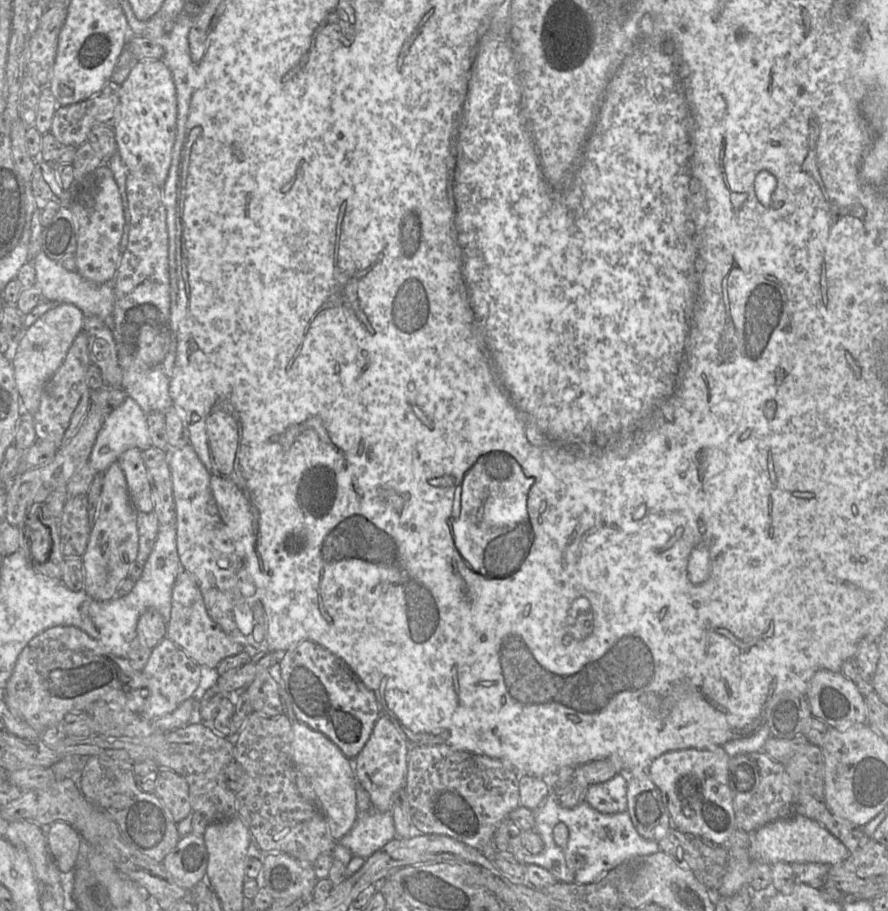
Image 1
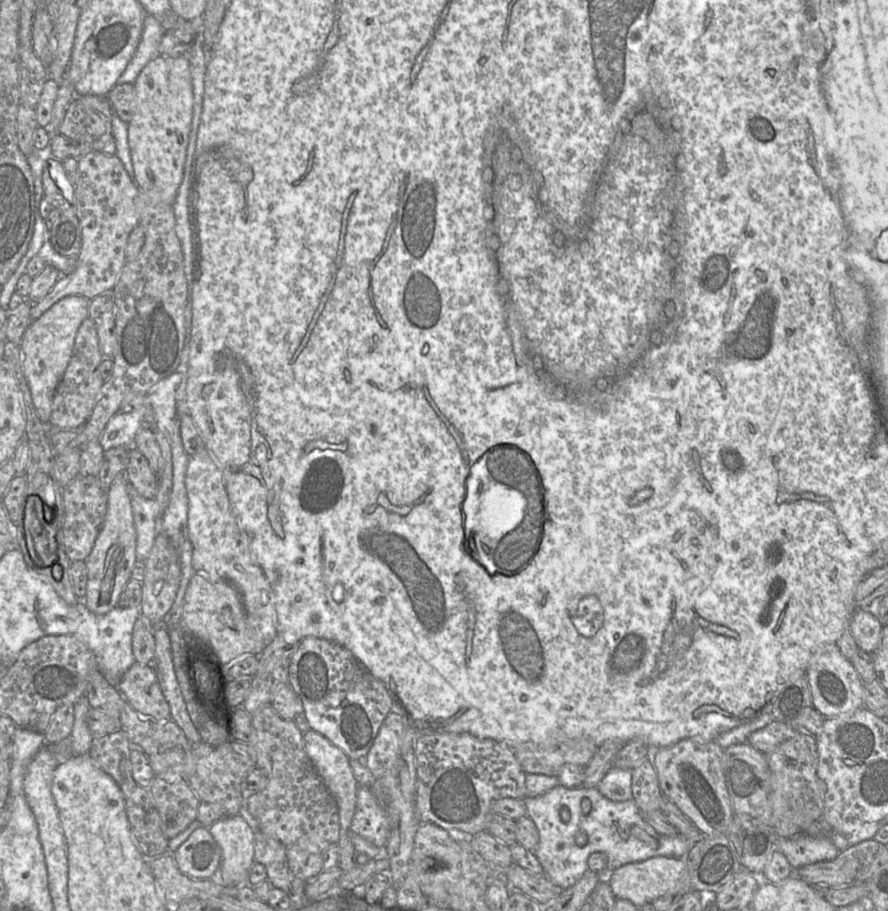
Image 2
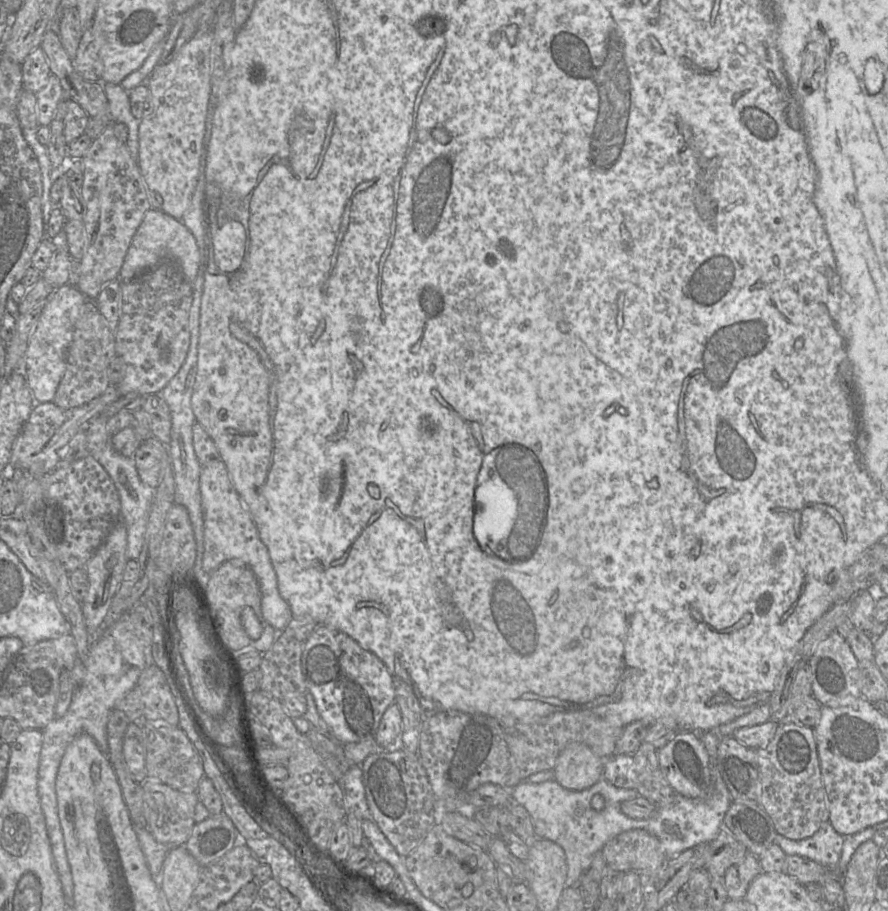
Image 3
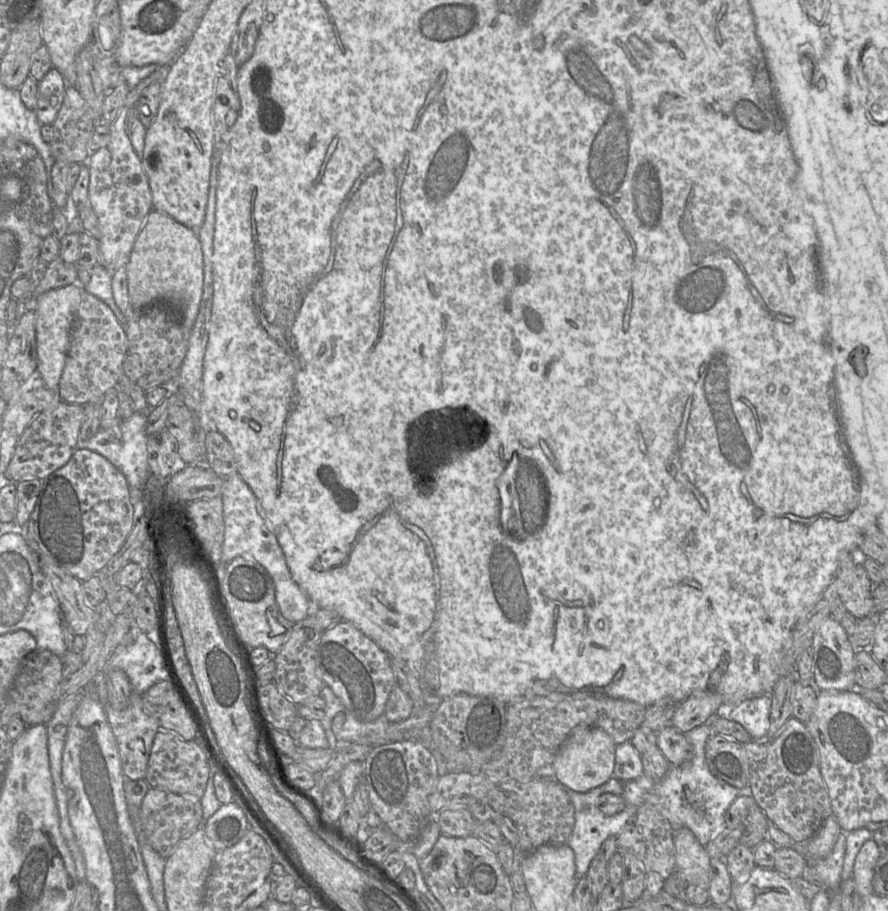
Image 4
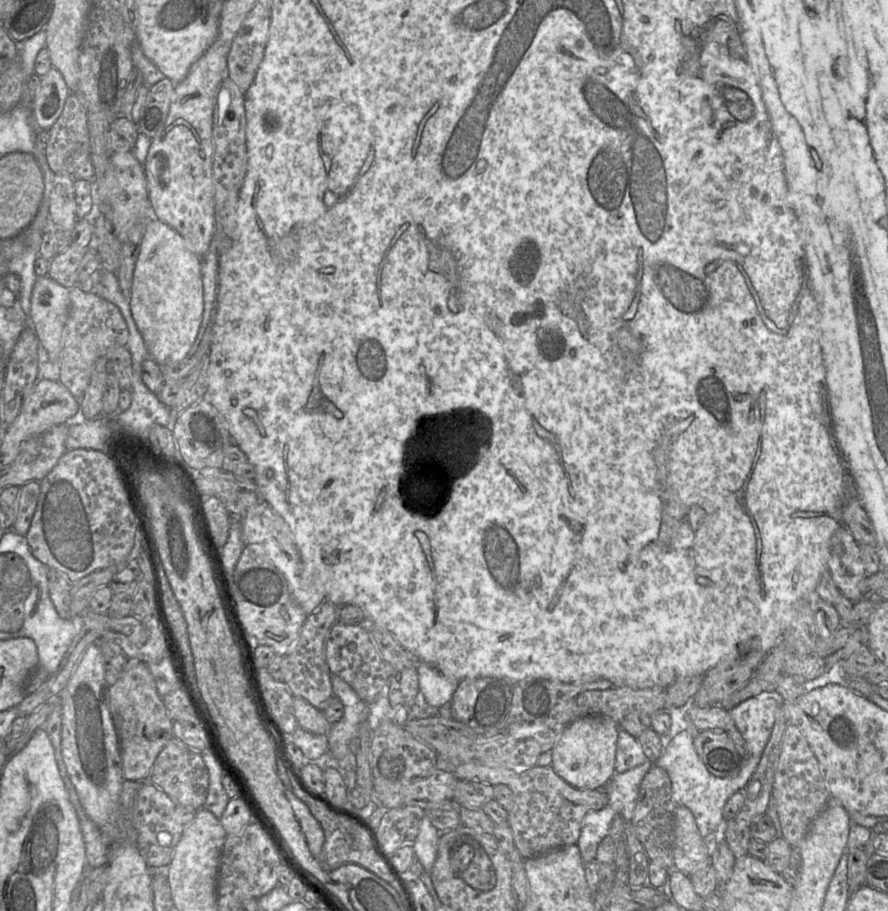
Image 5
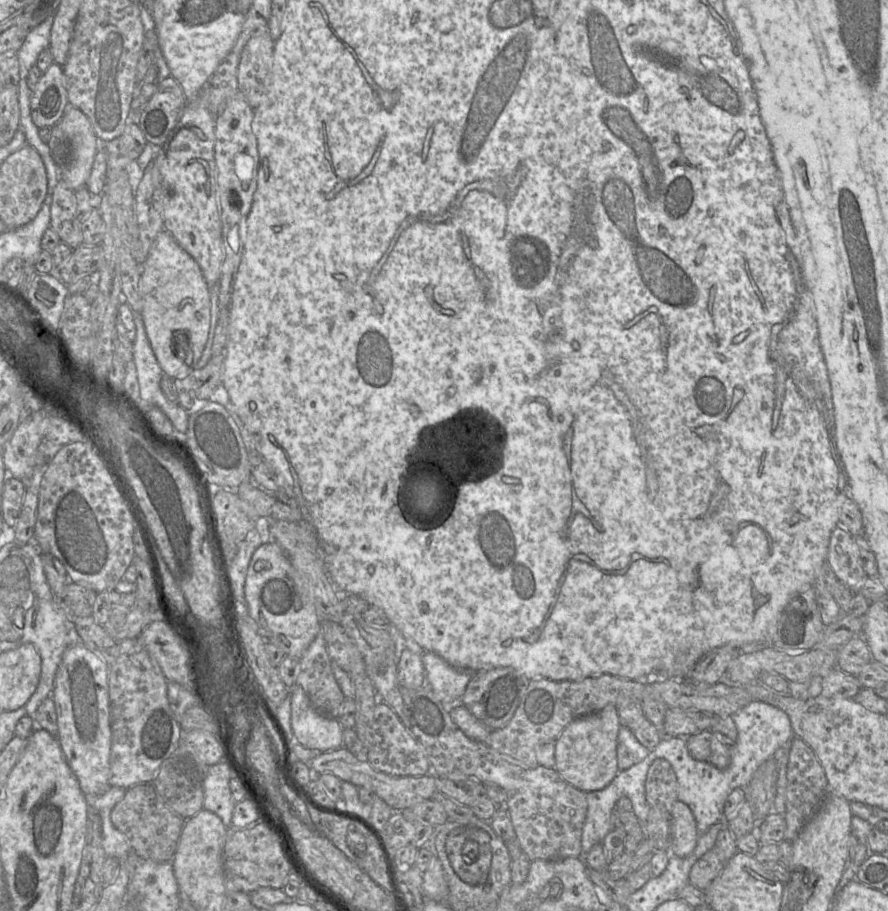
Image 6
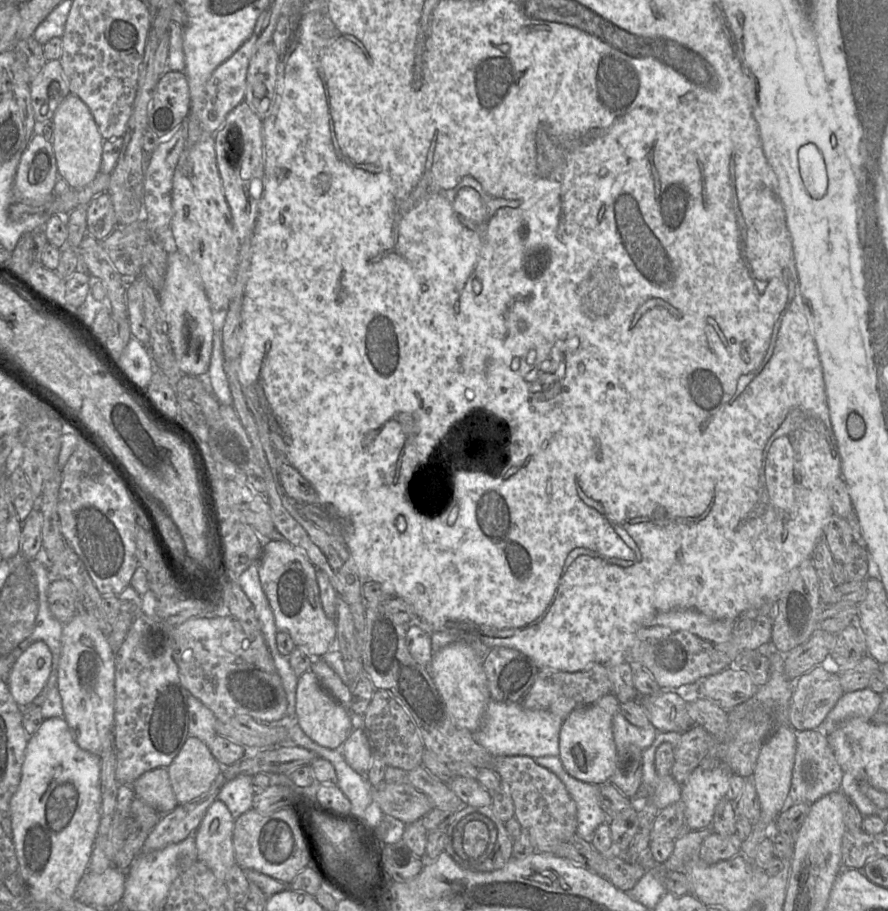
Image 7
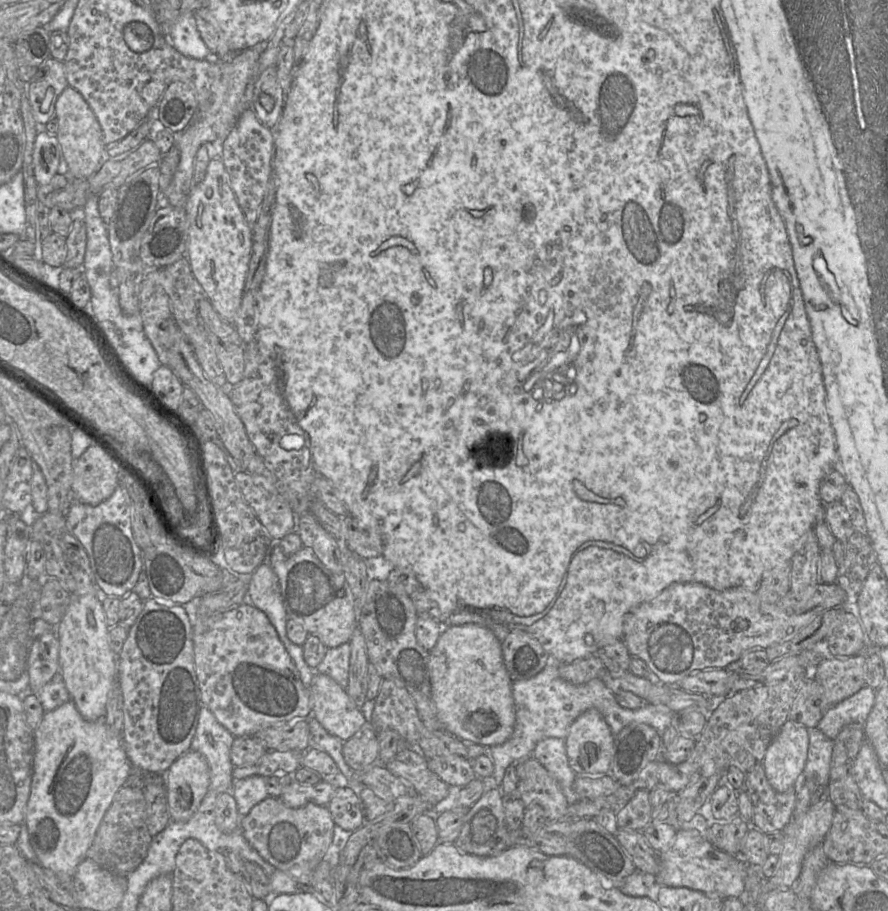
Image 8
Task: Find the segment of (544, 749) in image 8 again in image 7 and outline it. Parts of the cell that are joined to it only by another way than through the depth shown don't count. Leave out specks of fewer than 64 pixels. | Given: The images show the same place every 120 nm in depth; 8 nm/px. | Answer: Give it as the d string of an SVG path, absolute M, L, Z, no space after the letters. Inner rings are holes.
M542 756L536 762L552 771L565 785L577 807L577 834L591 842L597 827L608 821L600 805L600 785L582 782L564 768L559 756Z

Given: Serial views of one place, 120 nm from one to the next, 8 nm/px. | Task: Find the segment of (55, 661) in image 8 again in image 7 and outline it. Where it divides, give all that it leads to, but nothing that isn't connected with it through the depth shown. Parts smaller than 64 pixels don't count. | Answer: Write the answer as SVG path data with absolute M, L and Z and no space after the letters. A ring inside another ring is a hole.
M43 641L32 643L16 660L7 685L15 702L24 708L40 695L52 670L52 653Z

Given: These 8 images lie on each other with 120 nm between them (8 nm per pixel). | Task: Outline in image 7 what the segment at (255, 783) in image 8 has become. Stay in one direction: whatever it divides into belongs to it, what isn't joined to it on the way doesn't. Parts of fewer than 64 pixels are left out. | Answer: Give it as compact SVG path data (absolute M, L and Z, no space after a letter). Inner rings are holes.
M240 775L224 783L217 800L222 801L236 820L252 809L255 792L252 787L252 776Z

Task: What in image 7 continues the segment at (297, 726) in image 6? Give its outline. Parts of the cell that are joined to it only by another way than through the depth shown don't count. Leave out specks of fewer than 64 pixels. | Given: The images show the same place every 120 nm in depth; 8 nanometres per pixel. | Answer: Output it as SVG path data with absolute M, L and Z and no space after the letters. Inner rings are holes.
M305 672L299 677L296 691L295 714L303 732L320 746L340 749L353 731L351 713L339 704L320 684L317 676Z

